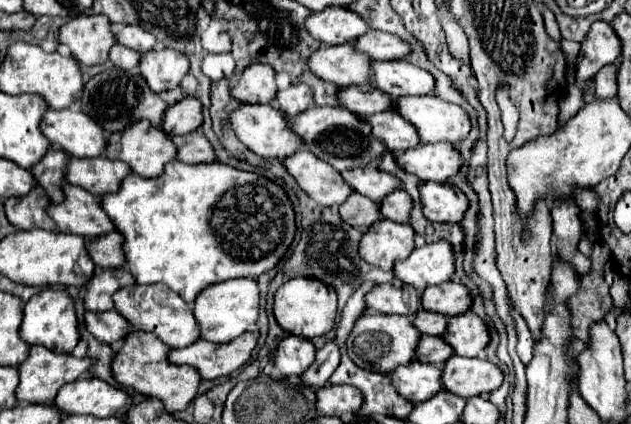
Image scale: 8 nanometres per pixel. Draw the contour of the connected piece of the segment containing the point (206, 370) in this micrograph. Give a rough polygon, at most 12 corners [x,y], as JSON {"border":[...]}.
{"border":[[259,331],[229,343],[195,341],[171,349],[169,361],[197,367],[203,379],[249,363]]}

